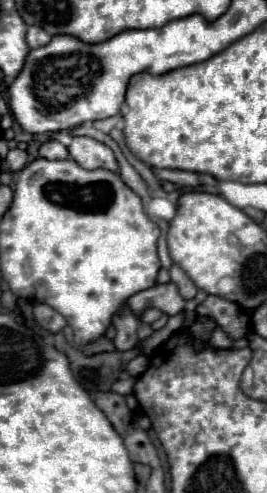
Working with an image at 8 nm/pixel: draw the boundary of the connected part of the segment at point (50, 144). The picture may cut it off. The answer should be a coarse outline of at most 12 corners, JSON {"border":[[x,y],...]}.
{"border":[[48,140],[40,146],[40,156],[66,160],[70,154],[64,144]]}

